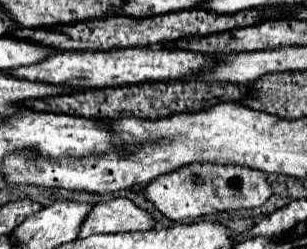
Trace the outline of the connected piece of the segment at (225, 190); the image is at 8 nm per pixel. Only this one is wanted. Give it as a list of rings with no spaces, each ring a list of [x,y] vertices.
[[[191,164],[171,174],[155,178],[145,188],[145,196],[151,202],[155,202],[157,210],[163,212],[167,218],[181,222],[181,220],[195,220],[201,216],[217,214],[223,210],[261,206],[271,196],[271,190],[265,182],[265,174],[253,168],[219,166],[219,164]]]

